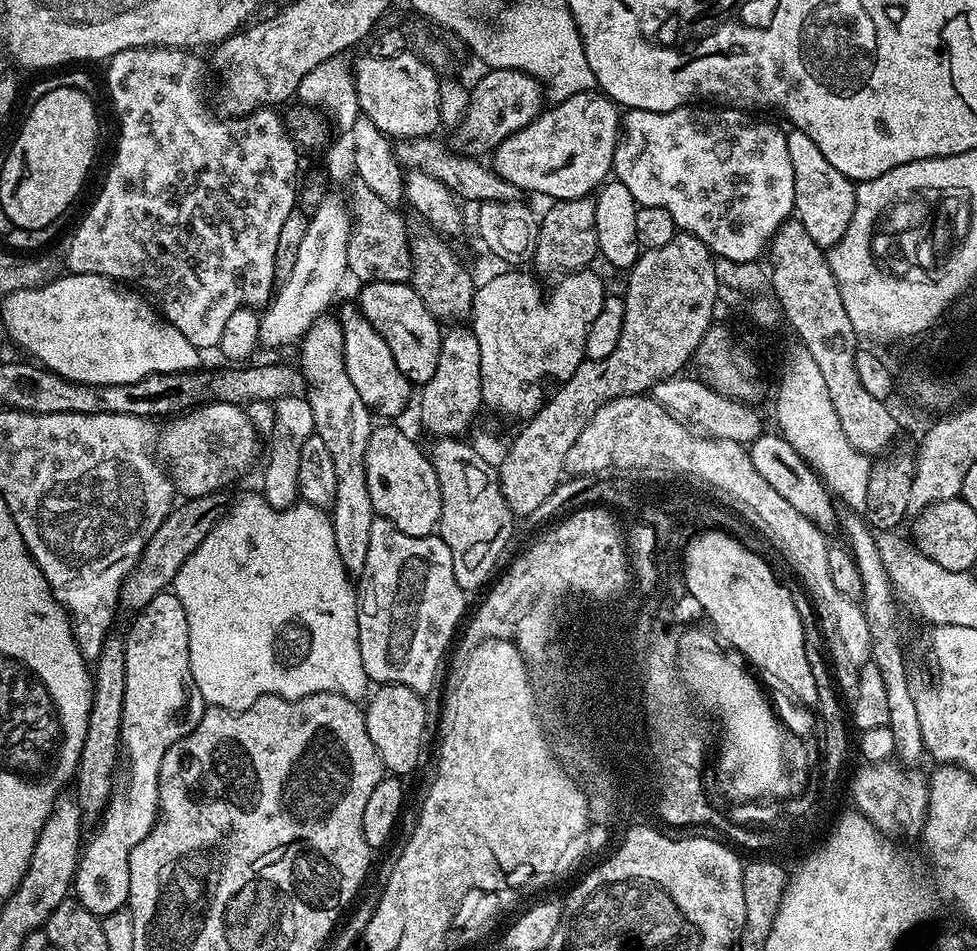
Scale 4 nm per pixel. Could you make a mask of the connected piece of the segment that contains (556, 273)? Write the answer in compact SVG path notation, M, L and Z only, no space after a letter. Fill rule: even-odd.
M583 196L573 200L557 200L551 207L552 209L538 220L540 229L534 257L537 268L535 271L541 277L544 275L559 278L567 276L569 272L587 269L591 265L588 263L594 258L597 259L600 250L594 222L595 199L592 196Z

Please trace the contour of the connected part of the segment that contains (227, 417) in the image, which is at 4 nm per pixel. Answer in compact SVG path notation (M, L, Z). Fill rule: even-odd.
M209 402L200 407L169 419L164 433L158 436L159 459L170 469L175 491L179 495L181 492L184 498L227 489L227 484L234 483L243 472L250 471L252 463L262 456L262 438L241 405Z

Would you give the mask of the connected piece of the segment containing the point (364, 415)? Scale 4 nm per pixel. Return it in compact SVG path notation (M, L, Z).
M325 314L319 316L310 330L299 341L298 367L304 373L307 384L306 399L314 410L315 435L326 442L330 459L334 462L334 475L338 477L338 490L330 509L334 526L334 544L338 546L338 558L350 574L363 573L366 566L366 550L370 550L370 530L378 519L370 502L370 490L366 486L366 446L374 427L373 413L362 402L350 374L346 374L344 361L344 335L339 319Z

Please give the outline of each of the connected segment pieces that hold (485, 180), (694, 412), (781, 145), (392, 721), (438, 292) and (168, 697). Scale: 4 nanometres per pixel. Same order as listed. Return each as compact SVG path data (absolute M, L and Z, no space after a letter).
M423 136L413 140L402 140L395 145L396 159L405 169L420 169L431 177L436 178L451 190L461 201L476 200L477 205L488 203L489 200L502 202L517 202L522 193L518 186L503 180L487 163L471 156L461 156L452 151L447 143L436 140L432 136Z
M688 374L669 376L666 380L657 380L650 389L650 395L671 416L683 420L697 433L710 436L714 440L729 440L748 446L762 434L760 416L752 409L755 407L715 392L703 379L691 380Z
M685 106L682 108L675 108L669 112L647 112L646 110L638 110L637 108L625 111L622 116L622 131L620 133L620 139L616 142L616 149L614 150L614 162L612 163L612 172L615 179L622 182L622 186L626 186L626 190L630 190L630 194L634 194L637 205L639 207L662 207L664 210L670 212L670 217L673 218L676 223L677 229L681 233L697 236L698 239L704 243L713 254L713 257L720 257L722 259L730 259L733 262L750 263L752 261L759 261L760 255L764 256L769 251L769 245L772 242L772 238L776 231L783 223L786 223L794 212L794 166L790 162L790 150L786 150L786 142L788 141L785 129L780 129L778 125L771 124L768 120L759 120L759 115L753 114L748 110L741 110L739 108L730 108L727 106Z
M401 684L379 685L367 697L364 721L370 734L370 742L374 742L374 750L378 750L385 769L397 778L410 775L420 764L424 731L428 728L428 708L424 705L424 700L425 697L421 693Z
M425 222L409 223L408 226L408 249L412 255L412 275L410 283L412 289L418 294L418 298L422 298L422 302L437 318L443 316L464 316L467 317L472 311L472 303L474 302L474 294L476 293L477 281L472 281L472 276L466 269L460 265L458 257L452 253L451 248L443 235L435 230L431 224Z
M175 591L159 592L146 607L135 613L136 621L129 626L124 636L124 653L126 654L126 692L122 698L122 724L120 726L120 747L122 760L128 763L128 773L124 776L124 789L117 791L109 800L99 817L100 825L92 836L92 841L83 845L80 862L74 881L74 896L86 910L99 918L121 911L128 903L130 894L130 850L150 834L156 824L158 806L158 774L162 770L162 758L166 750L174 746L186 734L198 726L204 717L206 707L202 694L194 682L190 670L190 630L186 626L186 610L178 602Z

